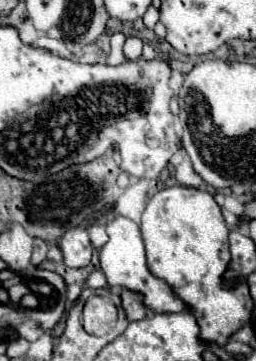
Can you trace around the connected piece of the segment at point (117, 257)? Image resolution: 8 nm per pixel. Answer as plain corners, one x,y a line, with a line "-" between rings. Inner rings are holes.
116,216
114,220
110,220
106,224
106,232
108,232
110,240
100,250
100,266
102,266
102,272
106,274
106,280
110,286
122,286
128,290
136,290
138,294
144,294
144,306
148,306
148,310
152,310
156,314
174,314
174,312
188,310
184,306
184,302
170,290
170,286
164,280
152,276
150,270
146,268
144,242
142,242
140,228
136,222
132,222
130,218
124,218
124,216

